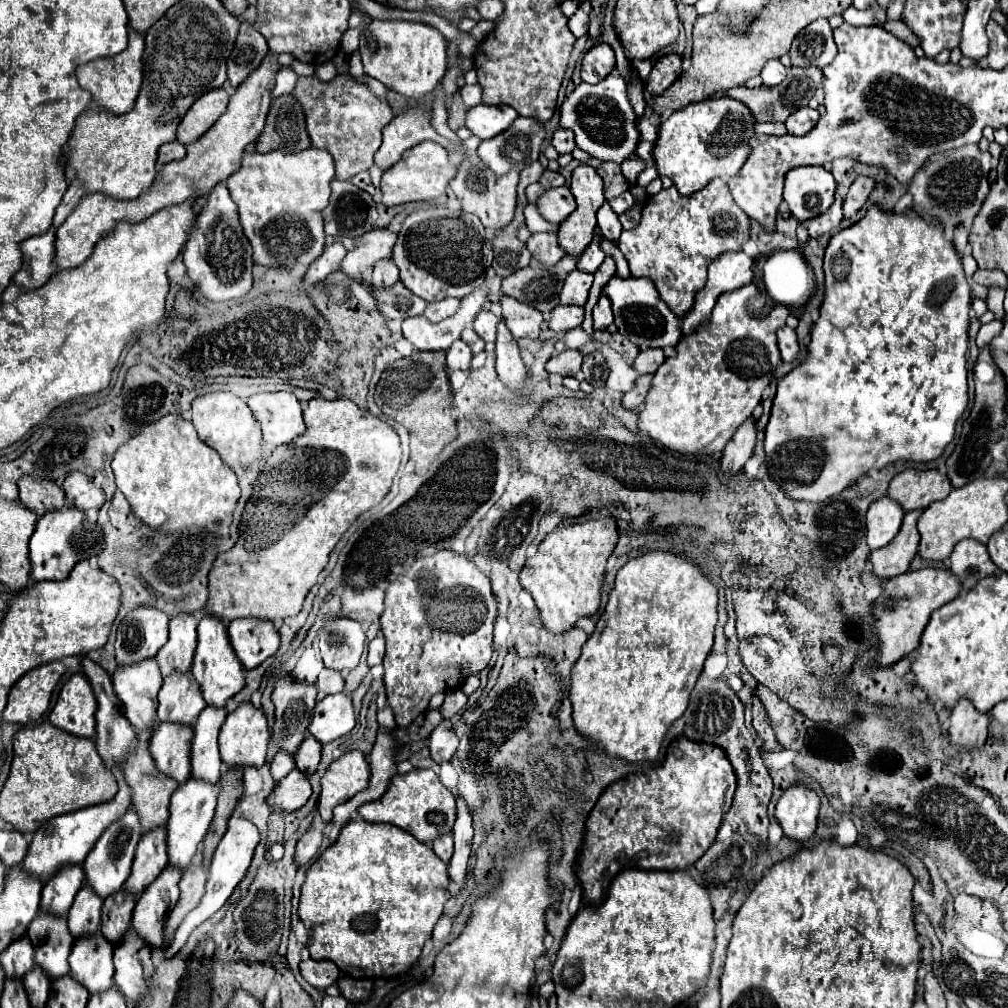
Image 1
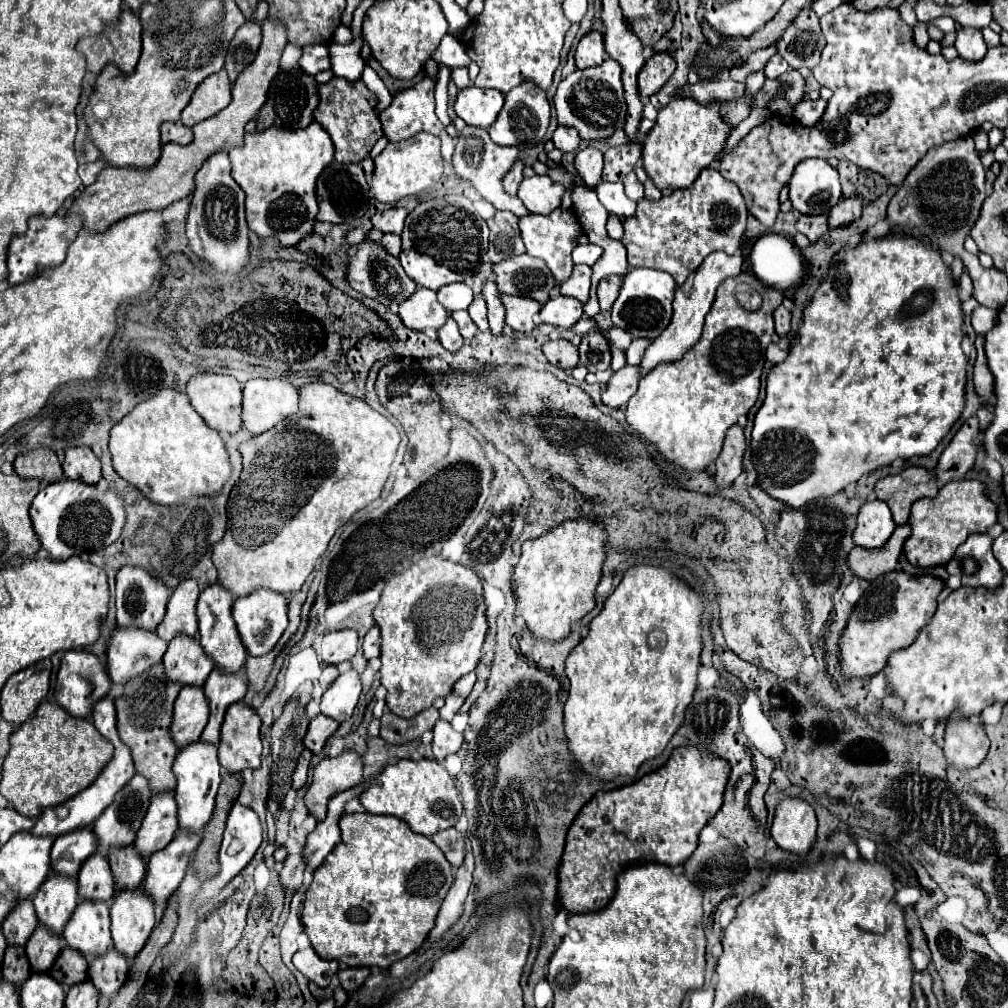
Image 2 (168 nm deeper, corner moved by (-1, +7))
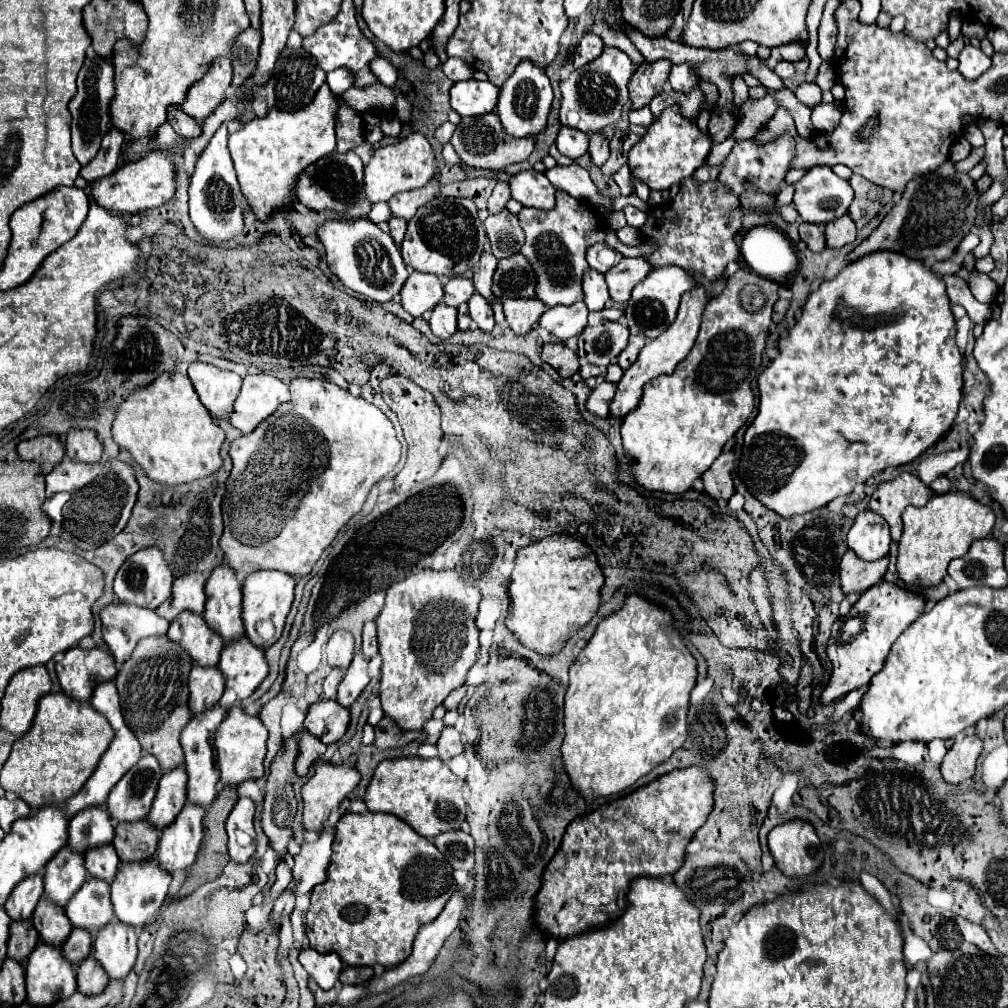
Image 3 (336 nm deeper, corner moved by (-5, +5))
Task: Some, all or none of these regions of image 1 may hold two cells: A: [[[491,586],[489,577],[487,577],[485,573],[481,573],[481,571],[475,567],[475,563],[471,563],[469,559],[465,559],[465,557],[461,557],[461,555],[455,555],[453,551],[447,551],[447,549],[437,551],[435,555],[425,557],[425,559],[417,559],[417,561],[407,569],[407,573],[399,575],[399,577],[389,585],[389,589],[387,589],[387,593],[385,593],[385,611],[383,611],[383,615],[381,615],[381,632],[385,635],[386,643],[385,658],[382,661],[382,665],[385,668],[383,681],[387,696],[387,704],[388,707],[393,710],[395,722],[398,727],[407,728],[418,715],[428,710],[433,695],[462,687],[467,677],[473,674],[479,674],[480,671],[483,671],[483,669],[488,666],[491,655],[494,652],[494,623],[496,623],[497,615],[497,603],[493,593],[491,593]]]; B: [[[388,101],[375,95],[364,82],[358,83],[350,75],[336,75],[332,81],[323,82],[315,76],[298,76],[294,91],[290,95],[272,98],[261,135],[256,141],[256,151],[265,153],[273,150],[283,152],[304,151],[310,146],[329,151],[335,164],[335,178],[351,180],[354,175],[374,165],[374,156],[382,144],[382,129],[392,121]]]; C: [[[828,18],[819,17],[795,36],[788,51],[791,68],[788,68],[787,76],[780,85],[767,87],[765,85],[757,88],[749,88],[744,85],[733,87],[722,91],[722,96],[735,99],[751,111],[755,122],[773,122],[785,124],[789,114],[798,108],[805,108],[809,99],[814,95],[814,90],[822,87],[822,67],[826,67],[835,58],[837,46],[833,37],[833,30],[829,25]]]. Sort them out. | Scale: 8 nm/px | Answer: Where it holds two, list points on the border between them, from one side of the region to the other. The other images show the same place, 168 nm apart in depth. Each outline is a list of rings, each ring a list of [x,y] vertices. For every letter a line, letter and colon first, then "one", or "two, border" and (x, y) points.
A: one
B: two, border (292, 93), (302, 109), (306, 131), (312, 145)
C: two, border (791, 68), (793, 66), (802, 68), (817, 66), (820, 68)

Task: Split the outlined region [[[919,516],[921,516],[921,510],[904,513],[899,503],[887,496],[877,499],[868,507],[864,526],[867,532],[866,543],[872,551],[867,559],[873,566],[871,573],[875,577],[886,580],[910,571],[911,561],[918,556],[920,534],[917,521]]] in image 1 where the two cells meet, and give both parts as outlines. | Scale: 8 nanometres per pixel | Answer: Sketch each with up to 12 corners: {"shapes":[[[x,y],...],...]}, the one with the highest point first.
{"shapes":[[[887,496],[871,503],[868,547],[879,550],[901,529],[903,508]],[[921,510],[904,513],[891,543],[870,551],[871,573],[886,580],[918,556]]]}

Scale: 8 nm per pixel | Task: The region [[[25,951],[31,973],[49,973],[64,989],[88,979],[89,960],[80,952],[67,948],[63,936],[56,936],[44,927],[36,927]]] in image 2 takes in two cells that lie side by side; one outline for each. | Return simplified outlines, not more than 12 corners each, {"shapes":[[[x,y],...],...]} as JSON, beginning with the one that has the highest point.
{"shapes":[[[36,927],[25,947],[31,973],[49,973],[66,943]],[[64,947],[49,968],[64,989],[88,979],[89,960]]]}

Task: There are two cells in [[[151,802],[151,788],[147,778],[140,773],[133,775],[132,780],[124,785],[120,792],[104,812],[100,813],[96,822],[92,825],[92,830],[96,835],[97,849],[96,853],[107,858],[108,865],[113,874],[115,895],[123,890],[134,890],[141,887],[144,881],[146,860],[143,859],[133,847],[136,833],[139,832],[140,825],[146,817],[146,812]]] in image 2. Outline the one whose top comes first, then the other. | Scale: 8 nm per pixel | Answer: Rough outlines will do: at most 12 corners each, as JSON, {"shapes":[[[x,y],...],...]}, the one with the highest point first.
{"shapes":[[[140,773],[91,827],[96,853],[133,844],[151,788]],[[133,844],[112,848],[107,862],[115,895],[141,887],[146,860]]]}

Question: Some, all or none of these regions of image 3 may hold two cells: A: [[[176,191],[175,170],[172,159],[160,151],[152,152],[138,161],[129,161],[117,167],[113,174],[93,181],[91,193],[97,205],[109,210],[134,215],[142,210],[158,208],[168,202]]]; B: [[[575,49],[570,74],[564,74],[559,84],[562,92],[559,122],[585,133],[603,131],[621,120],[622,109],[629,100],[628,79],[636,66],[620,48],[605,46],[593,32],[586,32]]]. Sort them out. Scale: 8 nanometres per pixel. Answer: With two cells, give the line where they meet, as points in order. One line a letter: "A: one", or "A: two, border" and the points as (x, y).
A: one
B: two, border (605, 46), (597, 57), (580, 67), (571, 68)

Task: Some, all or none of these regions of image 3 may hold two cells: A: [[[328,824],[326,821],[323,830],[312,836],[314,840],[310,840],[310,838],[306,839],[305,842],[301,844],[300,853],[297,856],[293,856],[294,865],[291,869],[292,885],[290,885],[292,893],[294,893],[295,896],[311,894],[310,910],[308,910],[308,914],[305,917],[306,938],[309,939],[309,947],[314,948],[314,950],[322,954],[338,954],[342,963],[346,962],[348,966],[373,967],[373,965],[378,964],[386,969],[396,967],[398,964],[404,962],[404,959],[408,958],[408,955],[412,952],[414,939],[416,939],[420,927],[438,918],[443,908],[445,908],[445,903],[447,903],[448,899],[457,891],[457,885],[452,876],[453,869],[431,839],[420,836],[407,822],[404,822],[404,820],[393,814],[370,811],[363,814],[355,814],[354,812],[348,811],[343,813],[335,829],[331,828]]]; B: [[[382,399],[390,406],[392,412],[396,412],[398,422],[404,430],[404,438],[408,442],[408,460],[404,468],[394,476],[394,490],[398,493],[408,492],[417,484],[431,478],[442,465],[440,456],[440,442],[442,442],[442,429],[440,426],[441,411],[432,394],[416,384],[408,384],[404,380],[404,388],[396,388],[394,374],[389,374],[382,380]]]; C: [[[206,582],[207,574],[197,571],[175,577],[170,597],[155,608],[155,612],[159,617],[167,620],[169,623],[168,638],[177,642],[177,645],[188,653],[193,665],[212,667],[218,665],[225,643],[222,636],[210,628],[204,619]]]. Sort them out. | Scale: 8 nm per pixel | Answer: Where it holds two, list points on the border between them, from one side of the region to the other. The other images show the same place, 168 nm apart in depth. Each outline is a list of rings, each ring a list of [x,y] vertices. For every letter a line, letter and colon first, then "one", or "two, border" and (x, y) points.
A: two, border (335, 829), (331, 844), (331, 854), (326, 868), (326, 877), (310, 893)
B: one
C: two, border (202, 613), (184, 610), (169, 623)

